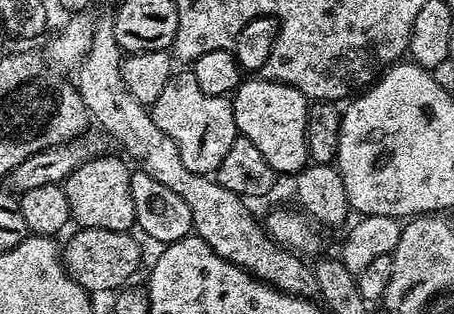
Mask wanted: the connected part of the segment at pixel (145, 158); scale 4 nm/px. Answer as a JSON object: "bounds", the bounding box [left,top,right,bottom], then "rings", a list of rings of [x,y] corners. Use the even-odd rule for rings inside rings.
{"bounds":[73,16,319,298],"rings":[[[110,16],[94,22],[87,53],[77,66],[79,78],[74,78],[73,81],[85,103],[88,118],[94,124],[96,121],[117,144],[123,145],[122,152],[142,172],[153,175],[157,183],[165,183],[165,187],[177,191],[177,195],[185,199],[191,212],[194,236],[204,241],[217,255],[221,255],[221,259],[247,270],[255,280],[271,286],[272,289],[280,289],[291,297],[314,298],[319,292],[314,268],[310,264],[307,266],[299,258],[298,252],[278,245],[267,234],[260,218],[258,221],[247,210],[248,202],[244,198],[238,197],[233,191],[225,191],[225,187],[218,185],[210,176],[189,171],[189,167],[181,163],[177,143],[173,143],[173,139],[169,139],[169,135],[165,135],[161,127],[157,127],[157,123],[151,118],[150,108],[142,105],[131,94],[129,87],[125,87],[125,54],[113,35],[111,22]]]}

